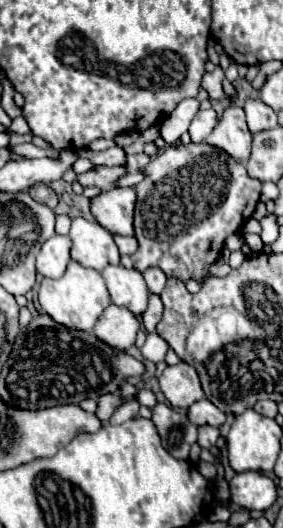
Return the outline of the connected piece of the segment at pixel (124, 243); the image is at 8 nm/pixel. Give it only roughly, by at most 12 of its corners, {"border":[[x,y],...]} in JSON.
{"border":[[114,236],[120,254],[138,250],[136,238]]}

